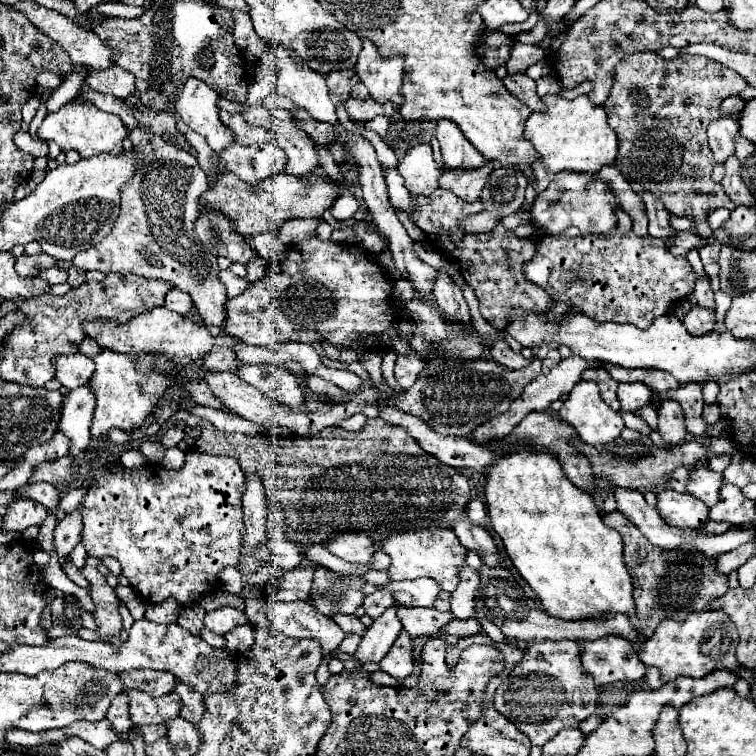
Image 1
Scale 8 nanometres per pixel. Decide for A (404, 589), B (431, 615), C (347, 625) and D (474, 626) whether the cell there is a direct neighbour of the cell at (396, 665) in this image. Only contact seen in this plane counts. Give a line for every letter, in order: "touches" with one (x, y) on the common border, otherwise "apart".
A: apart
B: touches (407, 632)
C: apart
D: apart

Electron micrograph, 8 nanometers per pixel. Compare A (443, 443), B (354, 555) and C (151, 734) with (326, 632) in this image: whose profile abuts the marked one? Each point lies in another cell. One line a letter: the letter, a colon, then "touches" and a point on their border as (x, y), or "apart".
A: apart
B: apart
C: apart

